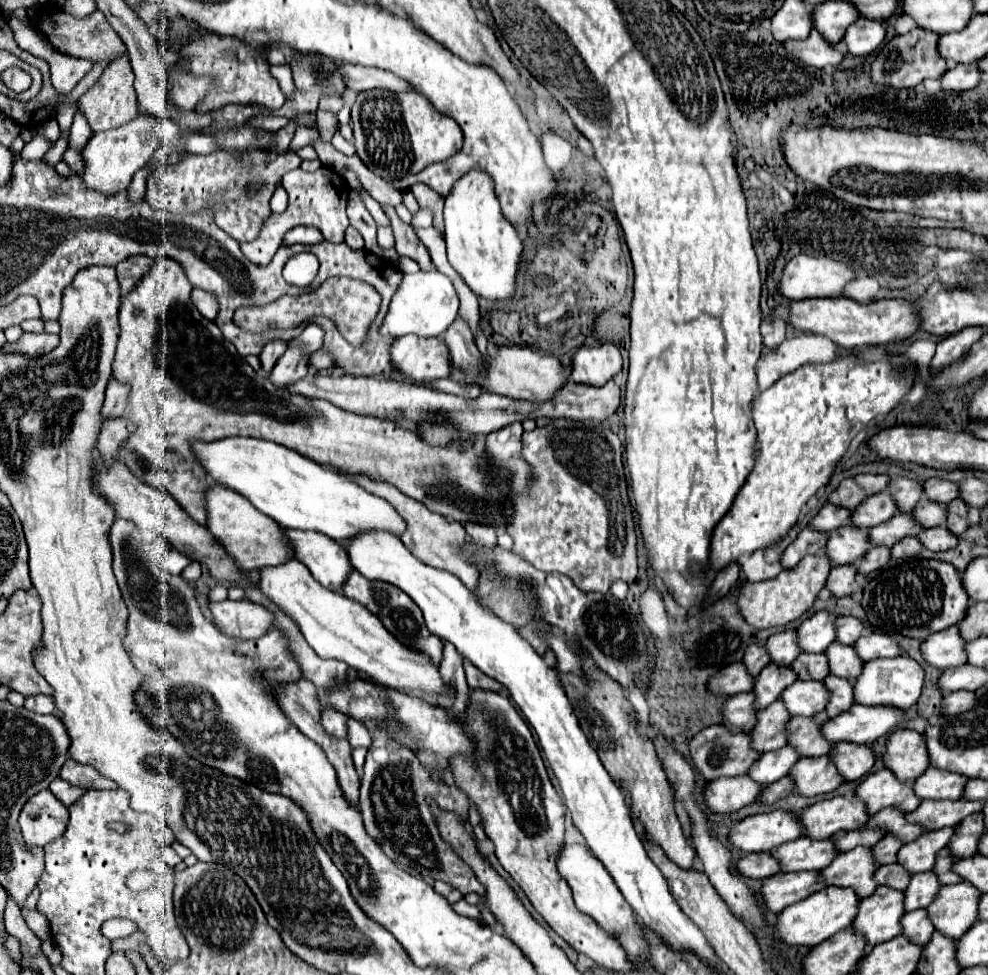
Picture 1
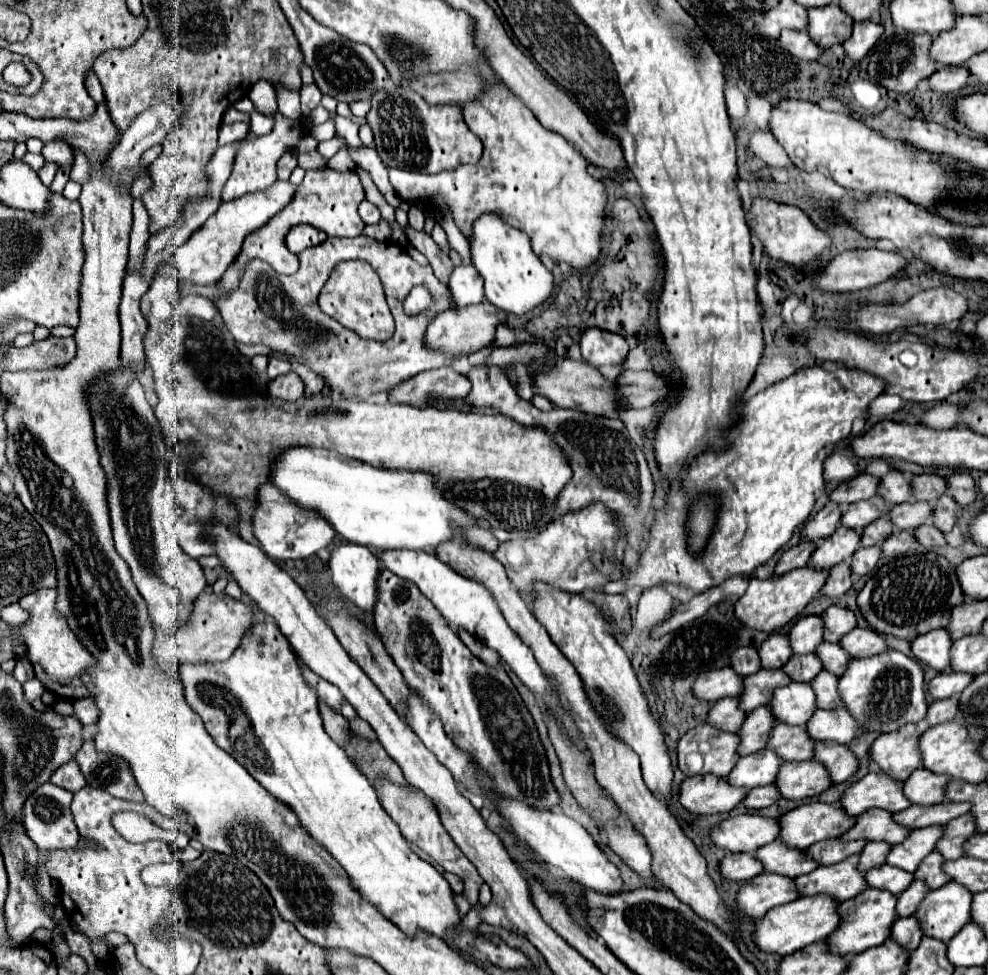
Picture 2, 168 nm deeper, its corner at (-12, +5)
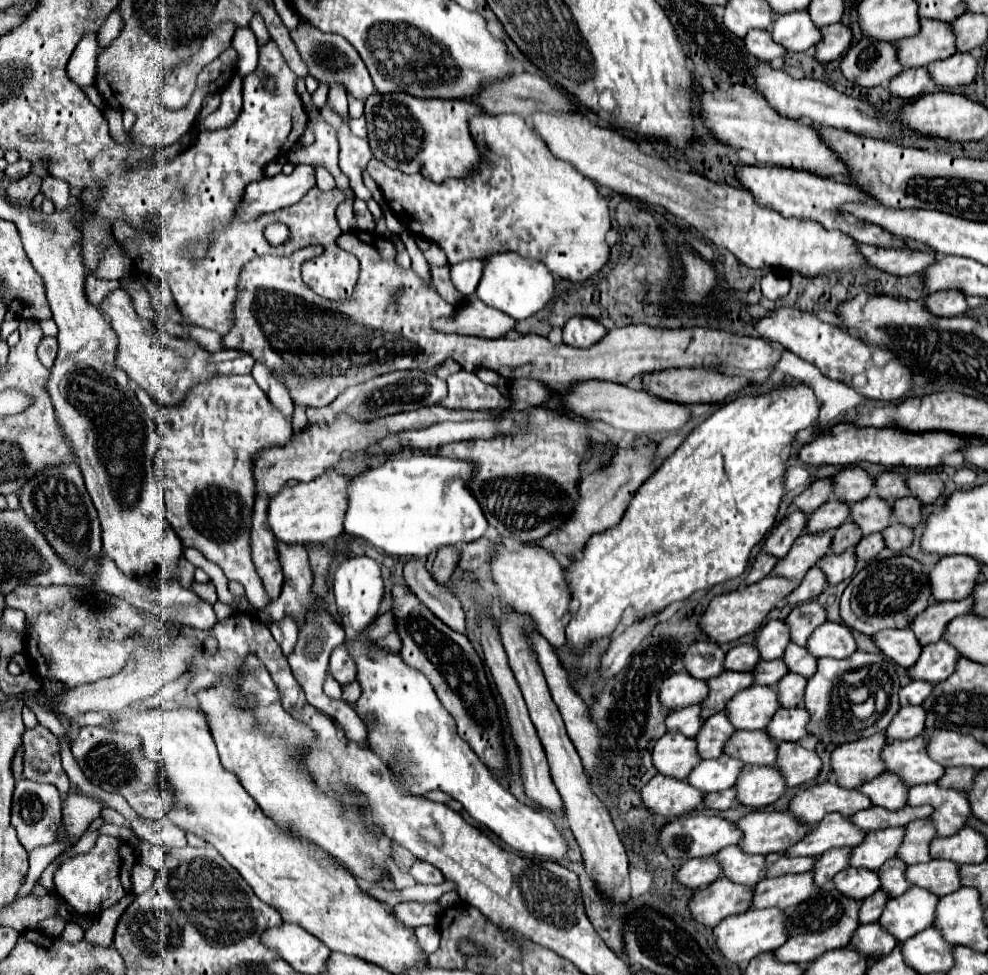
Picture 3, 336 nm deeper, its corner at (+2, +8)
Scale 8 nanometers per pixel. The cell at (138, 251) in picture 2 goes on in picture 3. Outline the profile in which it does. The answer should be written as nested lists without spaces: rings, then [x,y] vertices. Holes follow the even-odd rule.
[[[88,273],[88,279],[86,279],[86,295],[88,295],[88,301],[96,307],[102,305],[104,301],[104,295],[116,291],[122,285],[121,280],[104,281],[101,279],[96,279],[92,273]]]

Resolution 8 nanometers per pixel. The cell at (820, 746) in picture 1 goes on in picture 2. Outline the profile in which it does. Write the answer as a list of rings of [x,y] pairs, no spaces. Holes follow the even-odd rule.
[[[776,724],[768,736],[768,750],[778,754],[784,762],[802,762],[812,758],[812,738],[804,726]]]

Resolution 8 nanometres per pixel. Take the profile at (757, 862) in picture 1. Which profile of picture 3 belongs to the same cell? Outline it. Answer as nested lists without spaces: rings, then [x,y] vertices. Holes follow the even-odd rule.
[[[714,855],[700,857],[700,859],[688,859],[676,873],[676,879],[690,889],[708,887],[718,877],[722,877],[722,867]]]

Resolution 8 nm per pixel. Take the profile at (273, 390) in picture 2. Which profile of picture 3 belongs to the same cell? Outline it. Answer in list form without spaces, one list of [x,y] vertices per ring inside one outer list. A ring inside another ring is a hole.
[[[220,375],[218,379],[212,379],[210,383],[202,383],[202,387],[194,387],[194,391],[190,391],[190,395],[188,395],[178,407],[170,407],[170,409],[168,409],[168,407],[160,407],[158,417],[156,417],[156,425],[158,425],[158,435],[162,437],[162,445],[160,445],[160,449],[158,449],[158,459],[162,459],[162,471],[164,471],[164,483],[166,483],[166,491],[164,491],[166,503],[164,503],[164,505],[166,505],[166,519],[168,519],[168,523],[170,523],[170,527],[176,531],[176,535],[180,537],[180,541],[182,541],[184,547],[194,547],[194,549],[198,549],[206,559],[210,559],[212,563],[220,565],[228,579],[236,579],[236,581],[240,581],[240,583],[244,585],[250,607],[254,609],[254,613],[256,613],[256,617],[260,619],[260,623],[268,627],[268,625],[272,623],[272,619],[264,615],[264,609],[268,607],[270,597],[268,597],[268,593],[266,593],[266,589],[264,589],[264,585],[262,585],[262,579],[258,577],[258,573],[256,573],[256,569],[254,569],[254,563],[252,563],[252,559],[250,559],[250,547],[248,547],[248,533],[250,533],[250,527],[252,527],[252,507],[254,507],[252,459],[254,459],[256,451],[260,451],[260,449],[266,449],[266,447],[272,447],[272,445],[282,445],[282,443],[290,441],[290,437],[292,437],[292,433],[294,433],[294,431],[292,431],[292,425],[290,425],[290,419],[288,419],[286,415],[282,415],[282,413],[270,403],[268,395],[258,387],[258,383],[254,381],[252,375],[228,375],[228,377]]]

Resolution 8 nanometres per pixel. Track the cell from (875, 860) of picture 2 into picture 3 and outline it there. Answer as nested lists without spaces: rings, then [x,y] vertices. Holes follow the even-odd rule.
[[[840,847],[840,849],[834,849],[834,851],[826,851],[826,855],[822,855],[812,869],[814,871],[814,881],[818,883],[818,887],[826,885],[828,881],[832,881],[832,877],[836,873],[846,869],[850,865],[850,857],[852,857],[850,847]]]

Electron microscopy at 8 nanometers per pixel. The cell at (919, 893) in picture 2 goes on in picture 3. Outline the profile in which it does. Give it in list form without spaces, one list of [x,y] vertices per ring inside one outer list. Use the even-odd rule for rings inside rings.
[[[878,889],[874,895],[866,897],[862,901],[862,911],[860,911],[860,923],[876,923],[886,909],[890,895],[884,889]]]

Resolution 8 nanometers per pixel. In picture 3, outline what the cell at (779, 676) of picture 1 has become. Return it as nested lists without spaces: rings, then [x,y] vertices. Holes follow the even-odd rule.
[[[726,671],[714,679],[708,681],[710,687],[710,695],[706,697],[706,701],[702,701],[702,717],[708,719],[714,713],[722,711],[728,701],[742,689],[748,689],[754,685],[754,675],[748,671]]]

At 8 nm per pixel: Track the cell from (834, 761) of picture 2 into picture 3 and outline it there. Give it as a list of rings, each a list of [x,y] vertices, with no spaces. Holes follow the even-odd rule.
[[[782,741],[778,745],[776,767],[782,771],[788,787],[798,787],[818,777],[822,769],[822,759],[818,757],[816,751],[808,751],[800,743]]]

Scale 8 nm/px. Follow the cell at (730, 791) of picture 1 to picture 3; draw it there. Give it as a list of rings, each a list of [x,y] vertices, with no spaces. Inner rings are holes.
[[[656,775],[644,785],[642,801],[648,809],[664,817],[680,817],[694,811],[704,803],[706,793],[692,787],[688,781],[680,781],[666,775]]]

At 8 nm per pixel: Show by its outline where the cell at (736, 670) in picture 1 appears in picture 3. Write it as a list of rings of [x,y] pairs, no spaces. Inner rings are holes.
[[[674,673],[660,687],[662,705],[670,709],[682,709],[694,703],[702,703],[708,695],[708,685],[702,679],[694,679],[690,673]]]

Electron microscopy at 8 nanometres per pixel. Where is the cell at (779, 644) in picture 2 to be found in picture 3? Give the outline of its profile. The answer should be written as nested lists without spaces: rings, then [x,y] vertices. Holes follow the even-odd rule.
[[[736,645],[726,655],[726,669],[752,671],[758,661],[760,661],[760,655],[754,645]]]

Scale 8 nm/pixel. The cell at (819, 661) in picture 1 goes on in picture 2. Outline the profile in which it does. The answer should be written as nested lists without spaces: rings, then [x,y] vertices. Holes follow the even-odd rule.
[[[794,654],[784,664],[782,670],[794,682],[812,682],[812,678],[822,670],[822,662],[816,658],[816,654],[804,654],[804,656]]]

